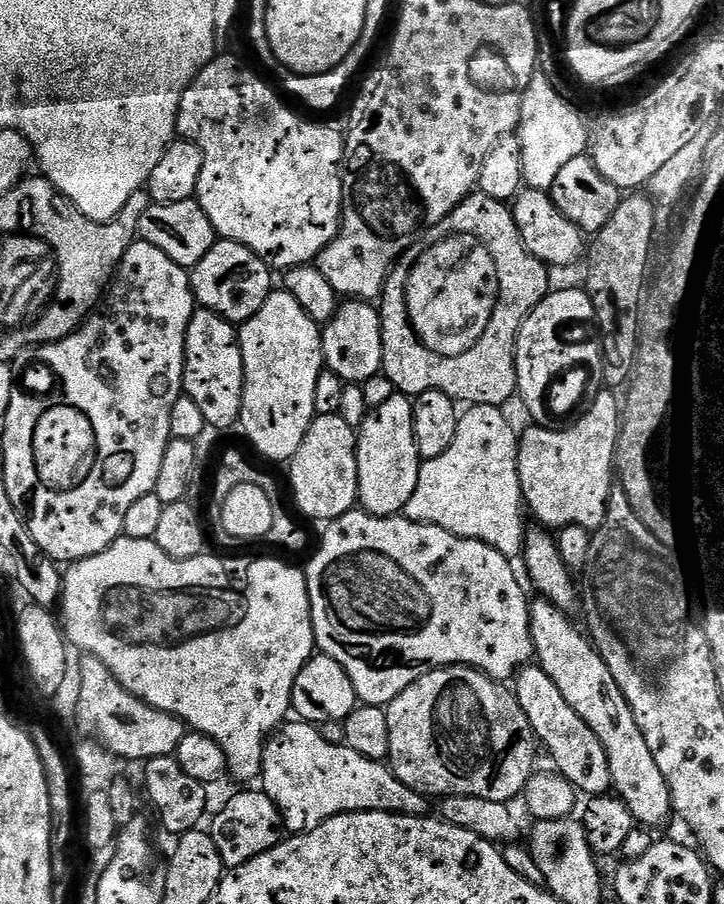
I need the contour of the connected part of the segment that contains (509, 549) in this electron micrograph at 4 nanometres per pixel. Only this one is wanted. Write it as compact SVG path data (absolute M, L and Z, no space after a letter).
M473 404L459 413L450 450L446 450L446 454L438 454L438 458L421 463L418 486L414 486L414 494L410 494L410 502L406 502L402 514L407 520L433 524L455 536L482 542L498 550L498 554L516 558L524 550L526 512L522 507L518 478L518 432L512 429L511 422L504 417L504 411L503 407L495 404Z

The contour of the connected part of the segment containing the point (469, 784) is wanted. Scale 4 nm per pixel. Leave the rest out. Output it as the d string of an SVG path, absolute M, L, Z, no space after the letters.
M453 666L451 668L435 668L432 672L427 672L418 682L414 682L398 698L394 698L387 706L388 725L390 726L390 750L388 760L392 773L398 777L410 790L420 792L427 798L443 798L445 796L473 796L474 798L486 798L490 802L502 802L508 804L512 799L519 797L524 789L534 777L536 768L536 748L538 752L538 741L522 706L516 700L515 691L511 687L505 686L499 680L493 680L479 668L469 668L467 666Z

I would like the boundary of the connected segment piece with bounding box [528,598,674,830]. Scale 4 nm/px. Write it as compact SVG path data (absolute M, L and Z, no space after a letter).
M536 598L531 601L528 613L532 650L538 667L548 675L550 682L554 682L554 686L558 686L558 690L562 690L562 698L574 706L578 718L598 734L598 742L602 742L610 762L615 795L626 802L637 825L656 830L674 812L670 786L662 771L658 770L627 699L615 684L614 675L607 669L606 662L589 637L568 621L569 613L565 609L546 599Z

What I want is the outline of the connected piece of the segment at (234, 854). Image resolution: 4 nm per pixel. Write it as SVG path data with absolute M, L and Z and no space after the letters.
M263 790L234 793L221 806L220 813L214 816L211 817L210 834L214 838L214 846L218 846L218 854L222 854L225 869L231 870L258 858L258 854L270 850L282 839L280 811Z

